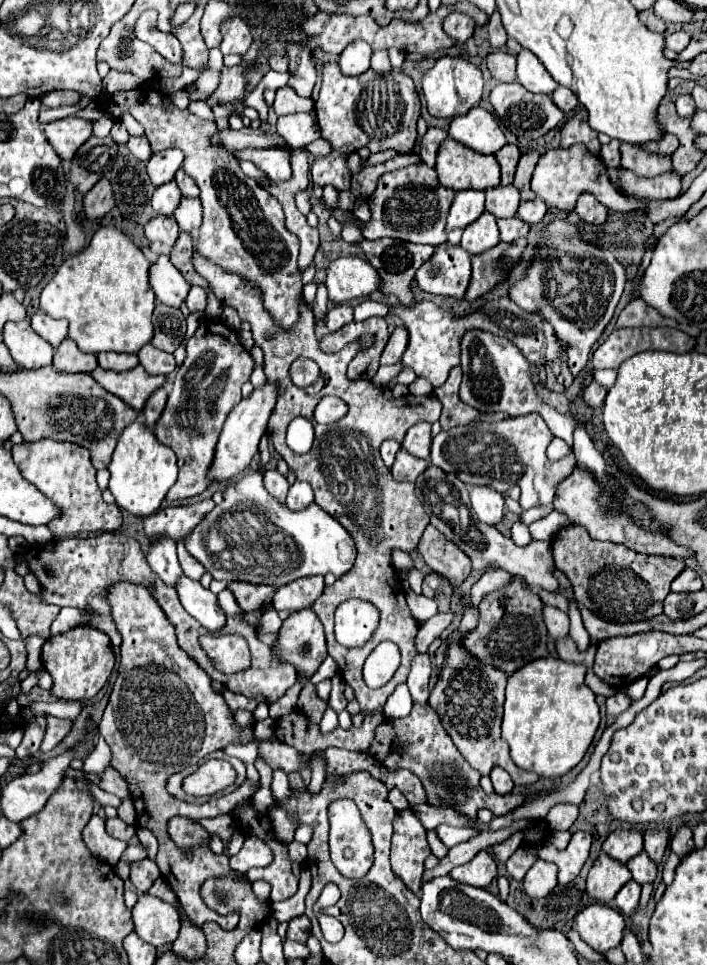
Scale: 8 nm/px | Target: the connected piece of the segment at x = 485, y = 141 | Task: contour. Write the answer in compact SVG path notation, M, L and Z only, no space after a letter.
M481 106L471 108L465 116L453 118L449 136L481 154L495 154L507 144L499 122Z

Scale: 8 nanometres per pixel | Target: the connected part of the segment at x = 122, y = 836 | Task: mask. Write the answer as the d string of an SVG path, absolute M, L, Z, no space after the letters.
M107 818L105 824L107 824L109 836L113 836L113 838L117 838L117 840L129 842L129 840L135 836L135 828L129 826L129 824L125 824L121 818Z

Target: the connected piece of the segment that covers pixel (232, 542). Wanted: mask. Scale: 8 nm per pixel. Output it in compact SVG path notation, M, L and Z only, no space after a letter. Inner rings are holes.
M263 452L257 472L245 474L227 486L223 492L223 504L215 506L183 540L187 552L205 566L213 580L239 580L249 584L269 584L273 588L281 588L281 584L289 584L305 576L323 576L333 572L339 578L349 572L355 562L355 544L349 532L315 502L301 512L291 512L285 504L273 500L273 496L265 492L263 484L267 462L269 452ZM211 528L225 538L227 550L215 556L205 556L205 542Z

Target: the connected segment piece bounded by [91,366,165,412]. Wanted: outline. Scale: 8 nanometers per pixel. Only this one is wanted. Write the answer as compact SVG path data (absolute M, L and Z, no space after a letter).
M97 366L91 372L91 376L107 392L111 392L117 398L125 400L125 404L129 404L137 412L143 410L143 404L147 402L147 398L157 388L161 388L163 382L165 382L165 376L151 376L141 366L137 366L129 372L113 372L113 370L103 370L103 368Z

